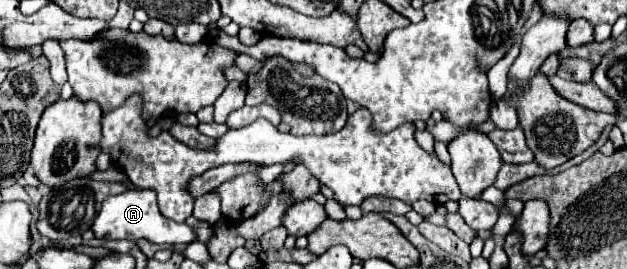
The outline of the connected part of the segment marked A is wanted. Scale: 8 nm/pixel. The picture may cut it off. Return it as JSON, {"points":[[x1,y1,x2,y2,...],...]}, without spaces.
{"points":[[129,189,121,195,107,197,91,229,97,239,131,239,131,241,147,239,151,243,167,243,167,245,175,245,175,243,187,245,197,241,193,227,189,227,187,223,169,221,159,213,157,195,151,189]]}

